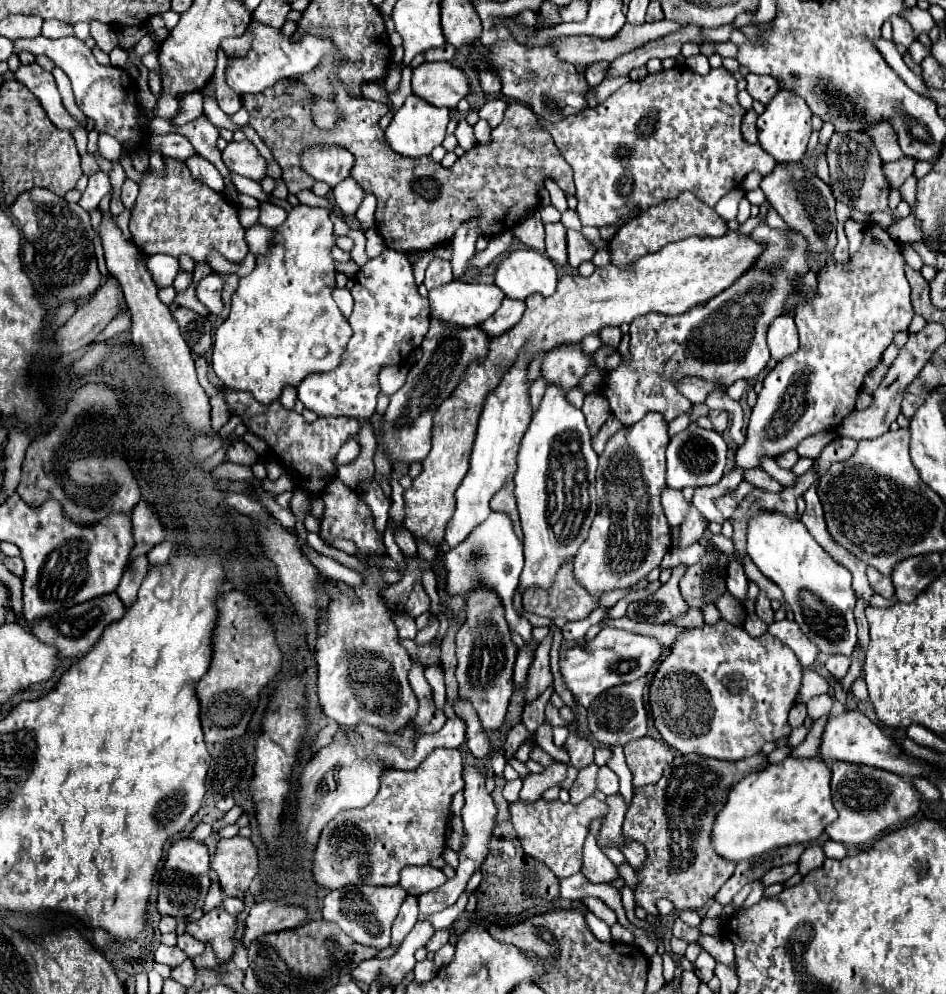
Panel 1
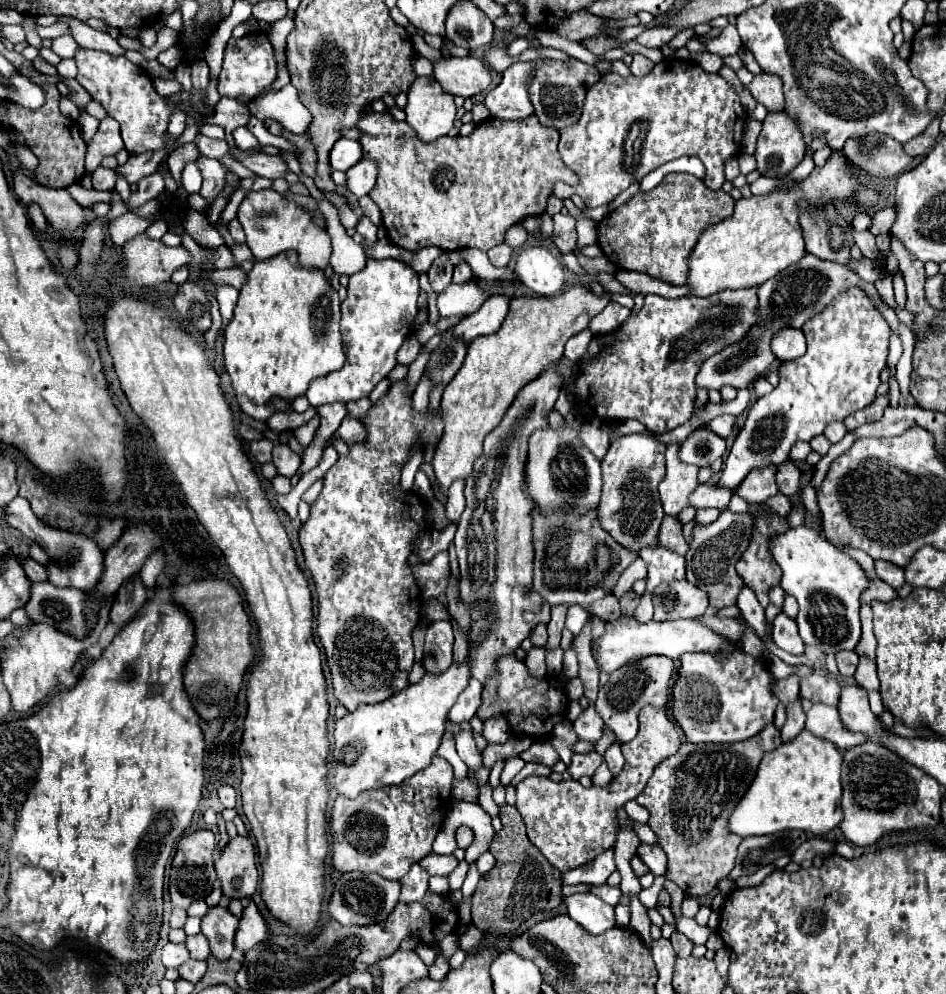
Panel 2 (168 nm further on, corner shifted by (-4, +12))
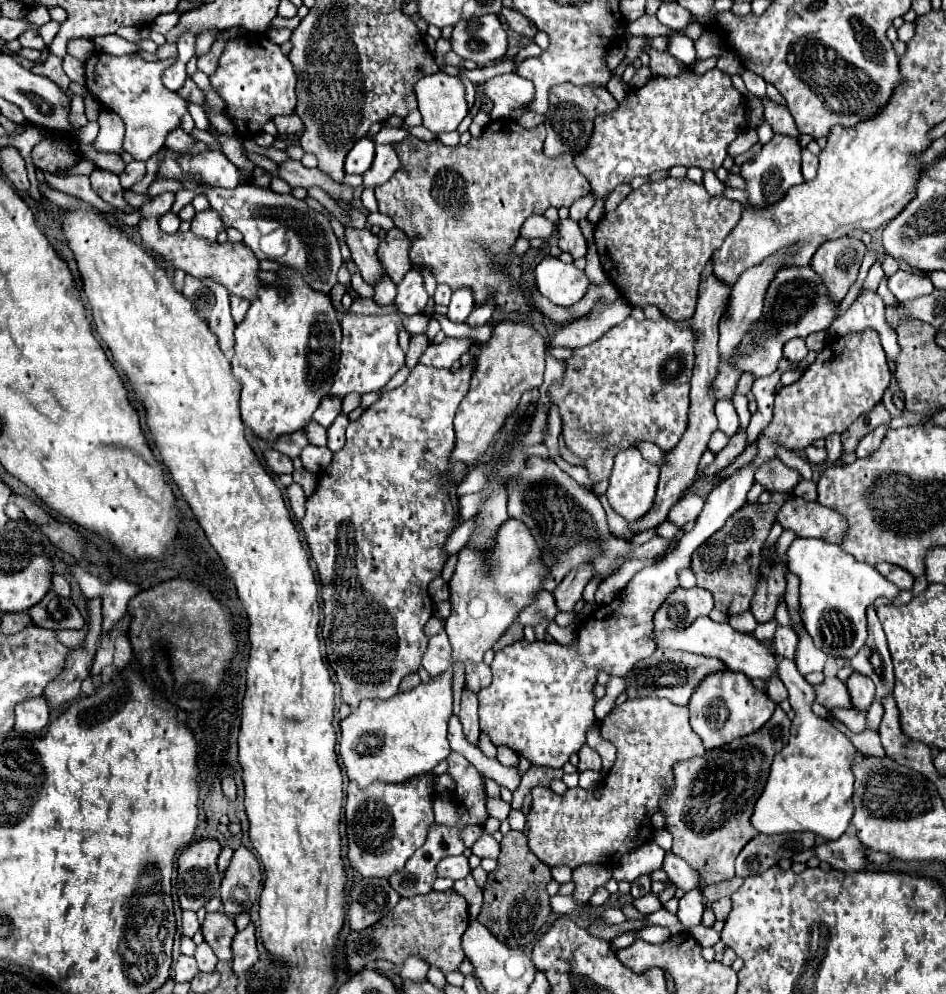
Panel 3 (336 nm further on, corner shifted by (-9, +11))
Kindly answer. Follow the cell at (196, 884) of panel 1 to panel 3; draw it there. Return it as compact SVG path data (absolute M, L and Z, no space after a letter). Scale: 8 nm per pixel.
M201 839L183 849L177 859L177 895L181 909L197 911L219 893L221 877L217 869L221 845L217 839Z

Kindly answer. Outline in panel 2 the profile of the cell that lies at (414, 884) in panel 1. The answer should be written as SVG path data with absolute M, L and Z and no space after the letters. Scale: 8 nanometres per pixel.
M428 854L426 858L420 860L422 868L430 874L430 876L448 876L456 866L458 866L458 860L448 854L448 856L442 856L442 854Z

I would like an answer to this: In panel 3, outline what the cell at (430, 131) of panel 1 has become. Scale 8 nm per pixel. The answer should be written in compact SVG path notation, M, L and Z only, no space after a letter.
M439 71L421 77L415 85L415 95L423 125L435 135L455 131L467 115L463 83L453 75Z

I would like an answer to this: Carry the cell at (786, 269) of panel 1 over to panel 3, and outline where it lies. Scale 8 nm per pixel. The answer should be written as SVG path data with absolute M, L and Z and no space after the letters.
M661 315L659 321L635 321L633 317L627 317L591 345L573 349L573 357L567 359L563 385L553 385L549 395L559 405L567 447L585 459L585 467L595 483L609 477L613 459L623 447L633 447L637 441L651 441L667 451L679 443L687 429L689 379L695 365L695 339L697 335L691 321L673 321L665 315Z

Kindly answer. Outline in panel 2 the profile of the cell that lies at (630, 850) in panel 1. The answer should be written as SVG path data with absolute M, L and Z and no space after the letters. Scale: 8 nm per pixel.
M640 844L638 848L638 856L642 858L642 862L650 868L650 872L654 876L666 876L666 852L660 846L648 846L648 844Z

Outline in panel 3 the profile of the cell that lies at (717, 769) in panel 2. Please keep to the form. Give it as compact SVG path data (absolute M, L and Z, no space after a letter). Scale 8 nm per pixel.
M777 707L773 717L759 731L755 731L747 737L735 739L729 745L709 749L703 757L677 761L673 765L673 769L671 769L673 785L667 787L667 791L663 793L663 799L661 799L663 803L661 803L659 811L665 815L665 829L673 835L671 851L677 857L685 859L701 875L701 887L735 877L733 863L735 863L739 851L757 835L757 831L749 823L753 805L765 787L769 767L771 767L771 761L775 755L775 747L781 749L789 741L789 727L791 727L789 717L781 711L781 707Z

